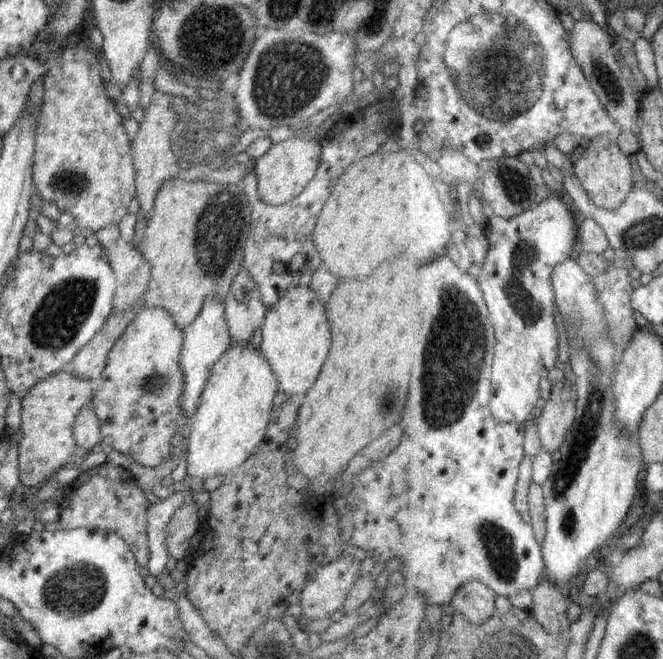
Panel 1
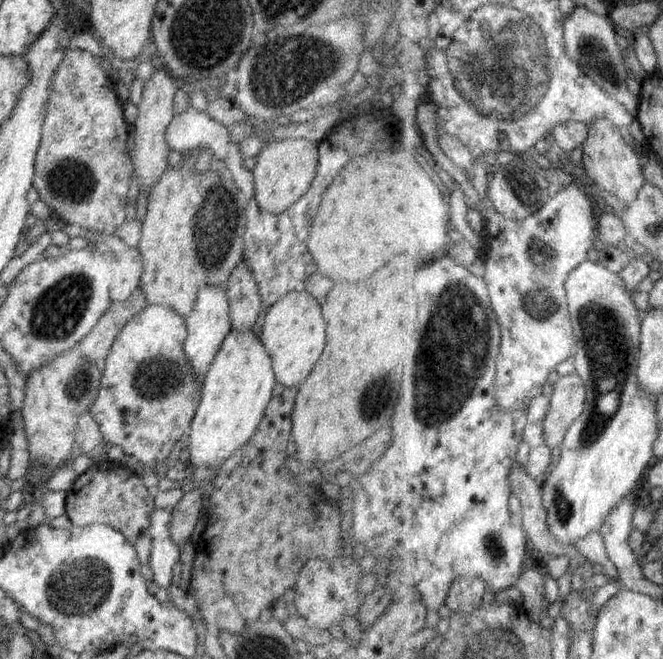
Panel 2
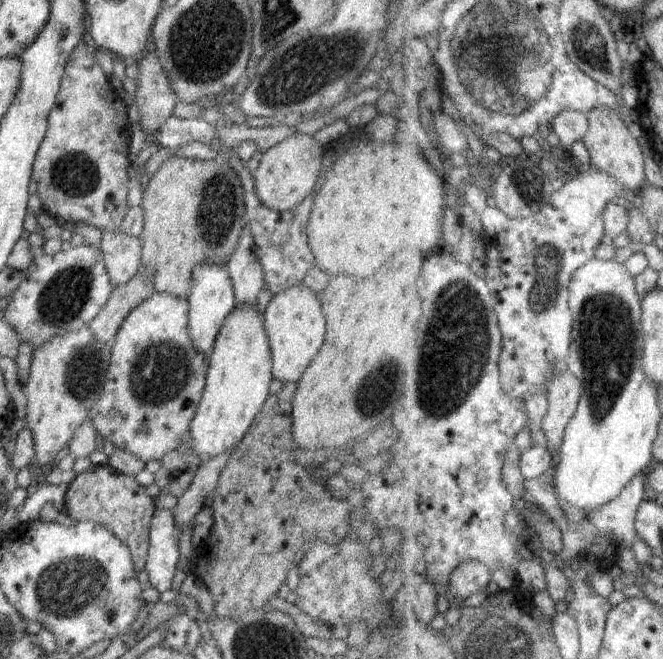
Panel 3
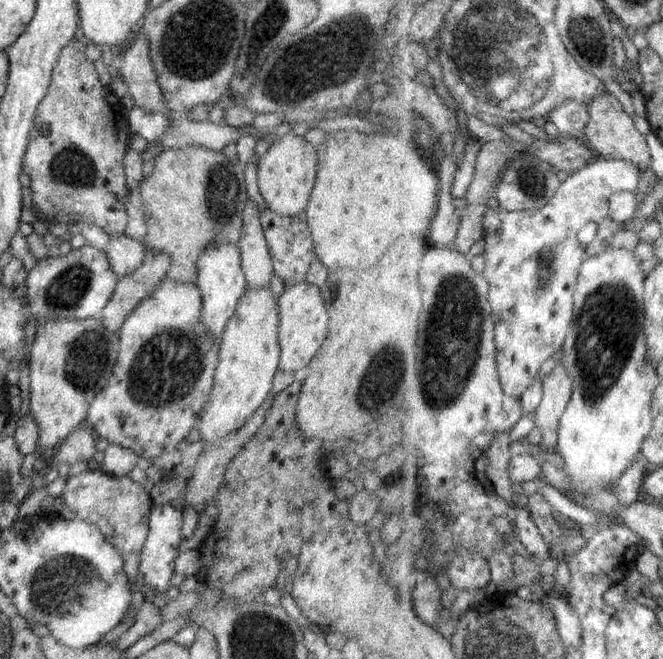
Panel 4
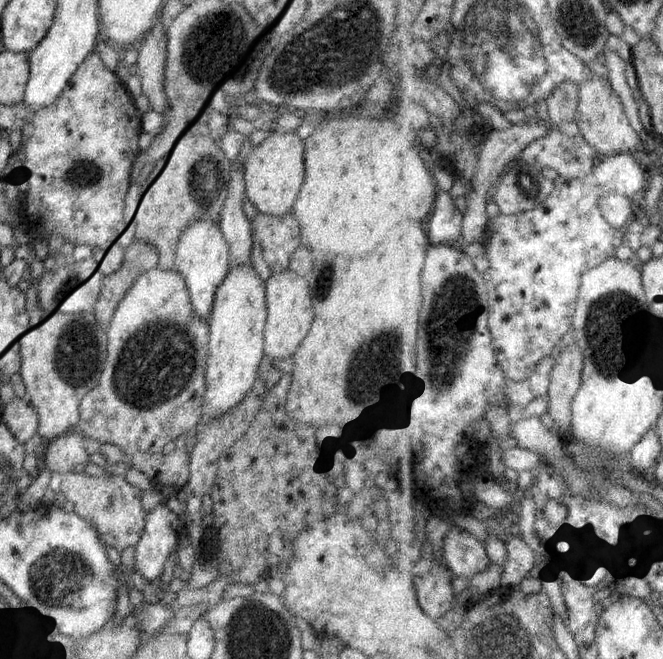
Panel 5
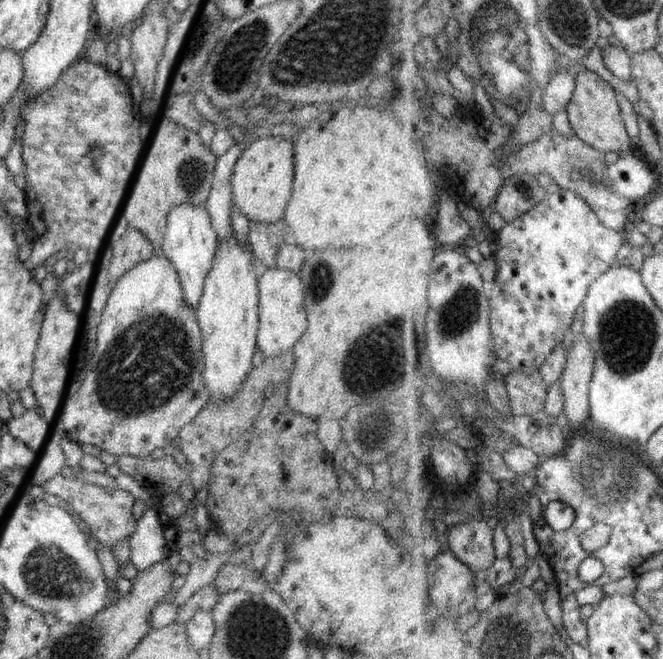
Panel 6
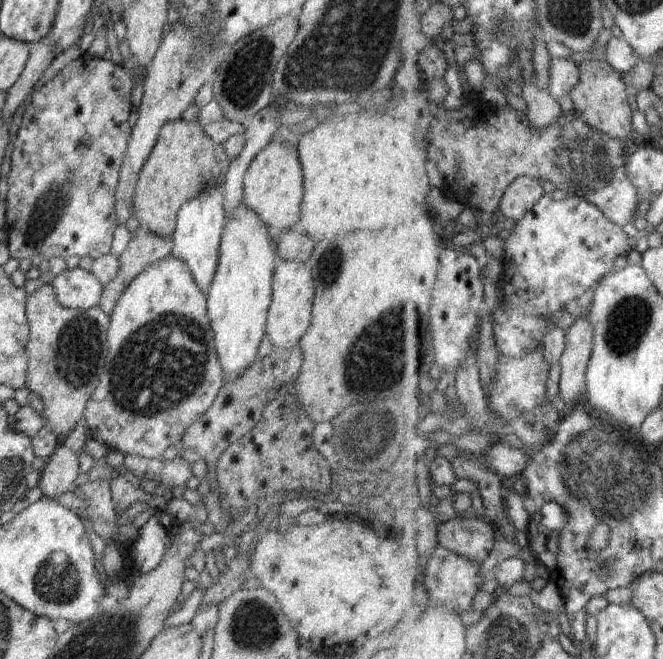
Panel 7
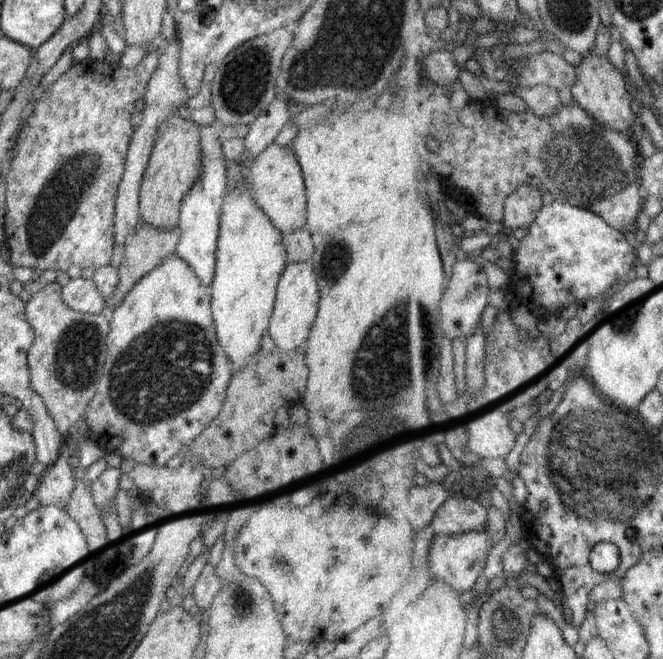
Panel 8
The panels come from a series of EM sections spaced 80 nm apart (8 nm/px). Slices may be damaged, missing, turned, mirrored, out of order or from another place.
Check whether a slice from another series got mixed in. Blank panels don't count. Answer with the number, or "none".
none

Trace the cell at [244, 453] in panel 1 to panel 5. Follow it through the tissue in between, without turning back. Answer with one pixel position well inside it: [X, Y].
[237, 320]

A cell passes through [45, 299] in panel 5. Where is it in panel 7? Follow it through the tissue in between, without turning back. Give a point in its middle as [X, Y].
[75, 288]

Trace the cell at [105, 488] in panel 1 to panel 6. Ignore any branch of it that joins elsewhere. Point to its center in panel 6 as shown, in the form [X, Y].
[107, 513]

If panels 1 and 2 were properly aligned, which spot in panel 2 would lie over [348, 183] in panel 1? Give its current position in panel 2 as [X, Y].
[347, 191]

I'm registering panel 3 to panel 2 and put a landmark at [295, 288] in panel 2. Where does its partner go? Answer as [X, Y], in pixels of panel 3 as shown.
[297, 286]

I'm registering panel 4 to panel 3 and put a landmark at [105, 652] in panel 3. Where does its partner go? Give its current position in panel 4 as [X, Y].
[101, 655]

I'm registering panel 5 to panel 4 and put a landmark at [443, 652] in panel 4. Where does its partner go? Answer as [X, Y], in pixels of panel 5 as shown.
[444, 647]

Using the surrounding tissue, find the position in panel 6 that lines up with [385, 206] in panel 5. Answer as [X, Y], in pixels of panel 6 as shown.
[386, 212]

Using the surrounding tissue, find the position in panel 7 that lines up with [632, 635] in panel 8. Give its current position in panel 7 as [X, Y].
[636, 643]

